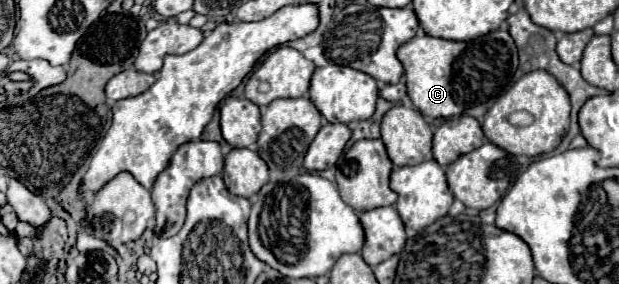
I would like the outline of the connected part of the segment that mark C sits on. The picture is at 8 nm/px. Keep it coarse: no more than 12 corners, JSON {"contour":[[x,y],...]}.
{"contour":[[509,31],[413,37],[397,51],[413,105],[447,119],[497,99],[517,69]]}

